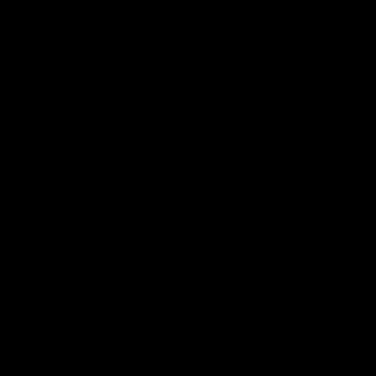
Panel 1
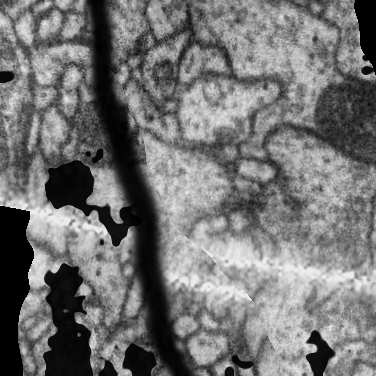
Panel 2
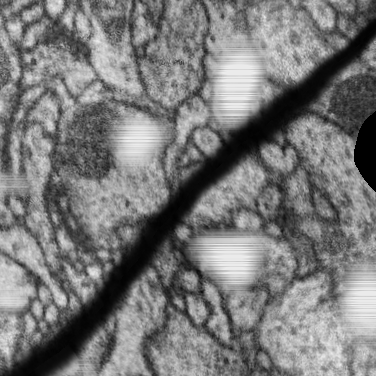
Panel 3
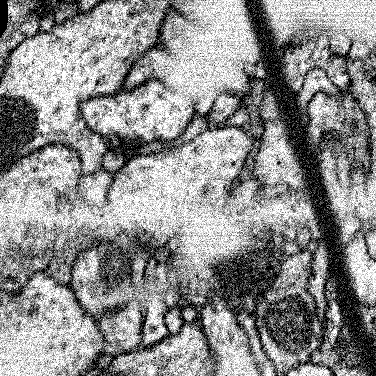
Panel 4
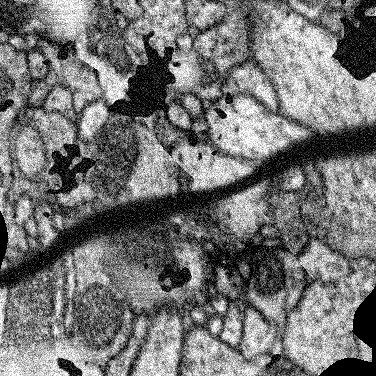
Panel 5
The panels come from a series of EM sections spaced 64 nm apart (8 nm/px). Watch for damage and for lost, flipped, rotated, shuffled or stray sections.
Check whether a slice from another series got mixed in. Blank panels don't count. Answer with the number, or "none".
none

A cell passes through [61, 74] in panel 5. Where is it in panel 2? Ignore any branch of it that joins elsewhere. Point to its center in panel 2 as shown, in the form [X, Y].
[50, 59]

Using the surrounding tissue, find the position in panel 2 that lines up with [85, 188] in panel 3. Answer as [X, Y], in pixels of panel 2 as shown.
[100, 176]

